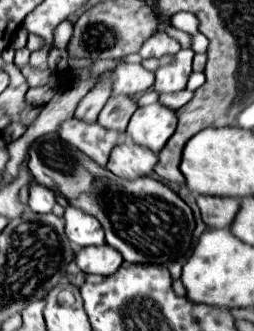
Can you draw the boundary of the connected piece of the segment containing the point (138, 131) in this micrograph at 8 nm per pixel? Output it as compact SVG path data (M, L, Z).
M160 103L138 107L132 115L126 133L136 145L142 145L154 153L166 145L176 129L176 113Z

